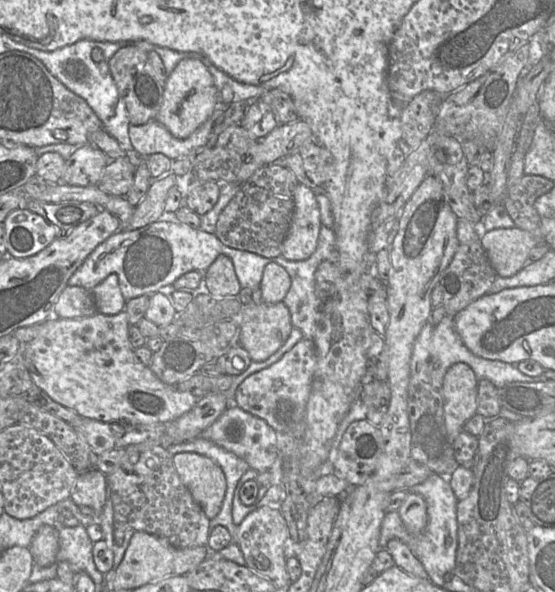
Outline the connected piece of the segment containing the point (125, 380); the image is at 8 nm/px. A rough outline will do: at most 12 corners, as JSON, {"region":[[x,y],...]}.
{"region":[[127,312],[50,317],[34,384],[82,417],[168,423],[199,399],[138,362]]}

